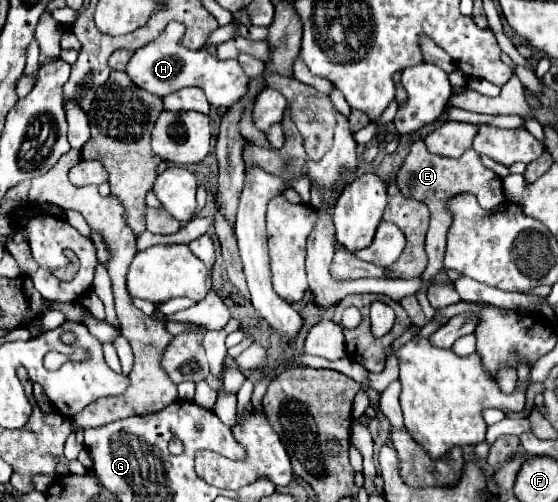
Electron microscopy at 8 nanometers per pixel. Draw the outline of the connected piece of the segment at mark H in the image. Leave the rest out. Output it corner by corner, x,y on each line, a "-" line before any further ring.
181,23
167,25
167,29
163,31
163,35
159,39
147,43
145,47
141,47
133,53
133,57
125,69
127,75
131,77
131,81
135,81
135,85
139,85
141,89
145,89
153,95
159,95
159,97
179,91
183,87
197,85
197,87
205,89
207,99
213,107
221,107
221,109
231,107
235,101
239,101
245,95
249,77
243,73
237,59
219,61
207,49
191,51
191,49
179,45
179,39
183,33
185,33
185,27

